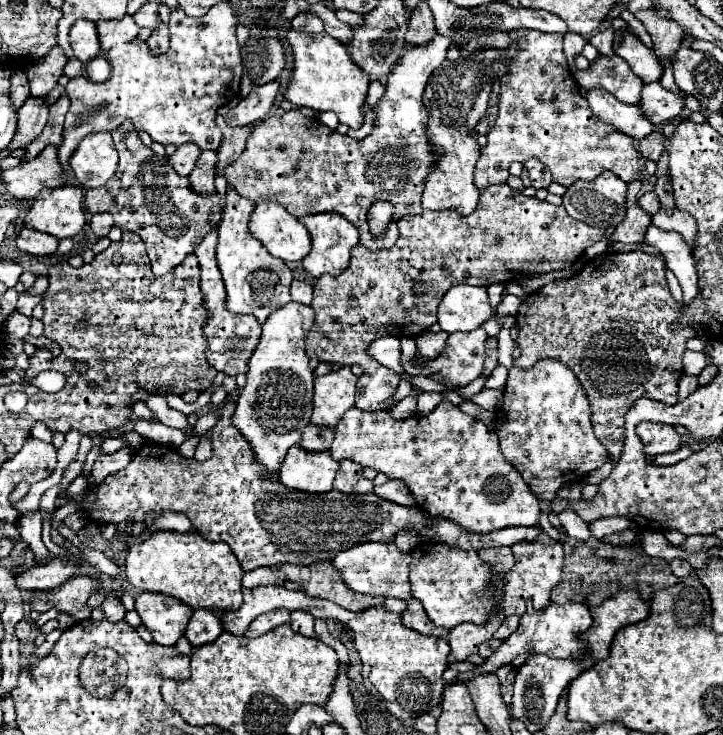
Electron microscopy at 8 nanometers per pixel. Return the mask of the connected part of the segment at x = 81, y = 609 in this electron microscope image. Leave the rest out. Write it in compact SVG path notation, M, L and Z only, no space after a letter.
M70 578L64 584L60 584L54 590L42 590L36 592L30 598L30 606L36 612L46 612L50 608L56 608L58 612L66 612L76 622L90 618L90 608L86 606L88 596L92 594L92 586L86 582L86 578Z

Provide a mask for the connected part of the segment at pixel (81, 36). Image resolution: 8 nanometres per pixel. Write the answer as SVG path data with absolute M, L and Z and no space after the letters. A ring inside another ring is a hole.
M78 20L70 28L70 44L72 44L74 56L84 64L90 62L92 58L100 56L100 42L98 42L98 36L96 36L94 22Z

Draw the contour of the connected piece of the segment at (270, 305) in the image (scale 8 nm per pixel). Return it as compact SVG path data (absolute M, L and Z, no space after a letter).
M228 186L226 208L222 214L222 222L218 226L216 256L228 292L228 300L226 300L228 310L234 314L254 314L258 322L264 322L270 316L270 312L282 308L286 302L292 300L290 298L292 272L282 260L270 256L266 248L250 234L248 220L254 206L256 202L242 198L234 186Z

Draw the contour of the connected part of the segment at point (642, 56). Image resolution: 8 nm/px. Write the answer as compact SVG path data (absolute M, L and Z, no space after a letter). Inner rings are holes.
M618 30L614 34L614 52L628 62L632 72L642 78L642 82L656 82L662 78L662 66L658 64L654 52L630 30Z

